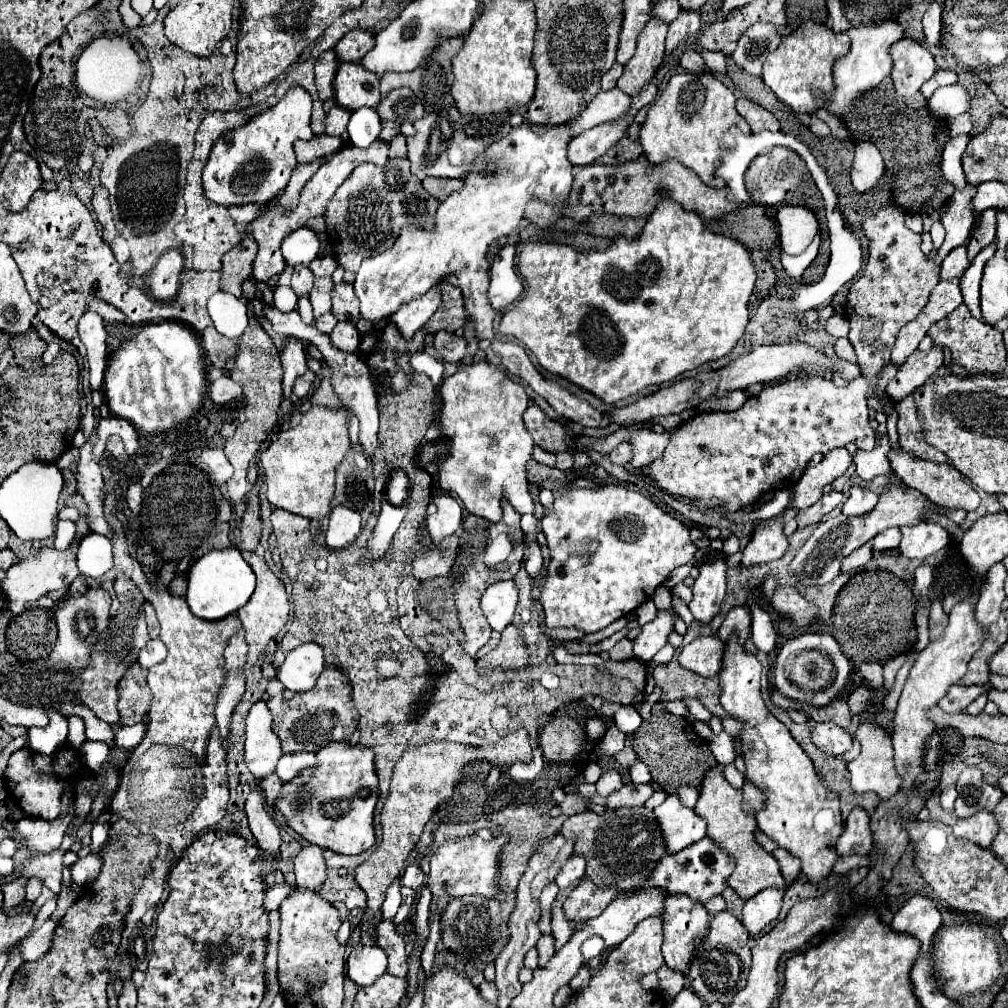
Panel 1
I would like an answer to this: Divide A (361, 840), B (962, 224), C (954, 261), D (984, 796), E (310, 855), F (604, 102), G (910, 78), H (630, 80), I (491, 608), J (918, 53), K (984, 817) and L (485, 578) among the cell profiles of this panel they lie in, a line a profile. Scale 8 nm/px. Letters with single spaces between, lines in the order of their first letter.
A
B
C
D
E
F
G J
H
I
K
L

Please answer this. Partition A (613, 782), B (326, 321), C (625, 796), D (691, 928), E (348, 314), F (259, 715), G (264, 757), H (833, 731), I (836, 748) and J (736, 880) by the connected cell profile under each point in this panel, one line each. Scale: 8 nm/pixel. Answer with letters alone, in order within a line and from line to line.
A
B
C
D
E
F G
H I
J

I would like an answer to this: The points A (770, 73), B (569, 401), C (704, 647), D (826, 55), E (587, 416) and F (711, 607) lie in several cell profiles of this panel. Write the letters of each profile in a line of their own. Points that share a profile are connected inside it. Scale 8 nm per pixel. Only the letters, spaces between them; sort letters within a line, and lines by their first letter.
A D
B E
C
F

